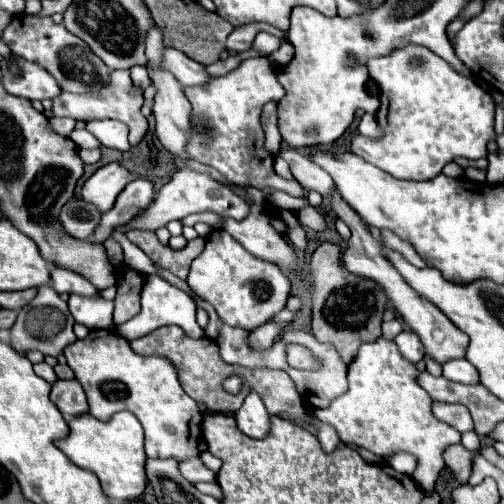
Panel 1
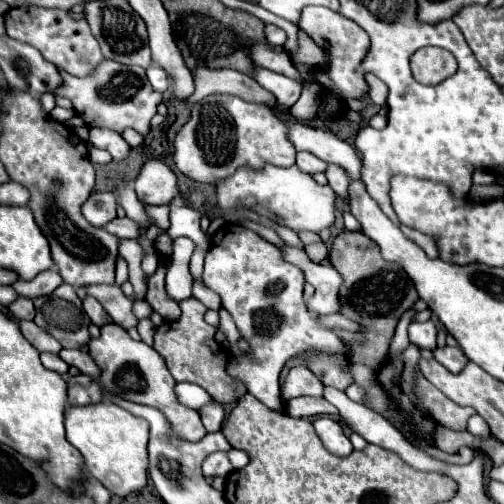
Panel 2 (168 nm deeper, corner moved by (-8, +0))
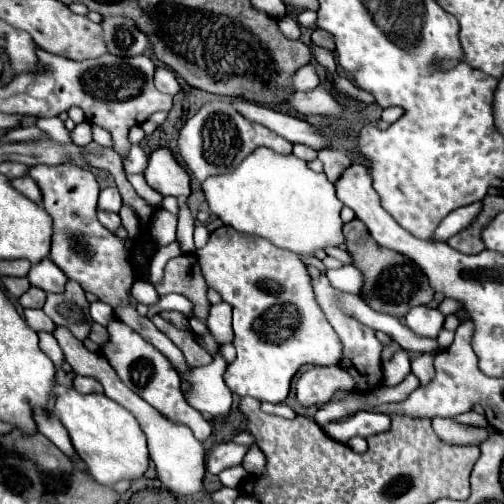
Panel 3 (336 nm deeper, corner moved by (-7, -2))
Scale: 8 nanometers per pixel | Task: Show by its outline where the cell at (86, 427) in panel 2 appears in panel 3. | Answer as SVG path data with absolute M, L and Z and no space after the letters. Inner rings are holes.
M69 386L63 394L55 396L53 410L61 424L67 428L75 452L87 464L89 474L99 484L113 486L123 478L135 480L145 474L149 466L147 440L135 416L121 404L113 402L105 394L81 394Z

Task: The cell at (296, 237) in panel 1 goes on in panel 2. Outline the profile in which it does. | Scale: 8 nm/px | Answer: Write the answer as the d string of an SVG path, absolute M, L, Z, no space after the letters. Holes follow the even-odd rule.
M324 242L308 244L308 246L304 246L304 250L308 252L308 256L310 256L312 262L324 262L328 258L328 248L326 248Z

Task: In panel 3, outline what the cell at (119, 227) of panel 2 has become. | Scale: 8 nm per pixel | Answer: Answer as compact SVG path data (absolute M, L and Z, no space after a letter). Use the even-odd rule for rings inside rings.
M97 210L97 218L99 218L99 222L101 222L107 230L111 230L111 232L115 232L115 230L119 228L119 224L121 224L119 214L115 214L115 212L103 212L103 210Z

